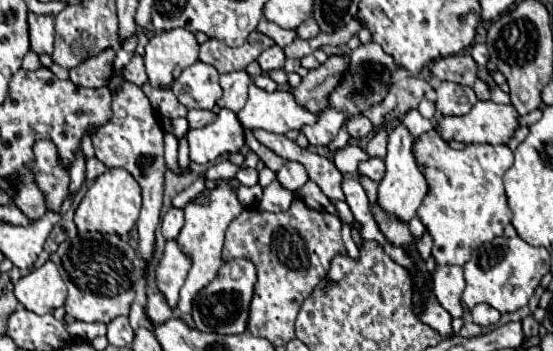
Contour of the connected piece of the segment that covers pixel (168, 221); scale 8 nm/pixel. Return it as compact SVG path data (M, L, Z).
M172 208L172 210L168 210L168 214L162 218L162 236L164 236L166 240L174 240L174 238L180 234L182 226L184 226L184 212Z

